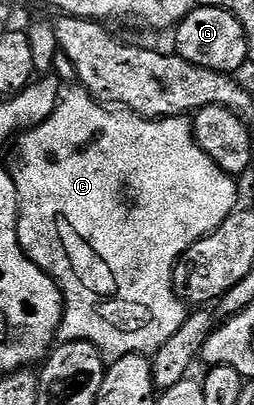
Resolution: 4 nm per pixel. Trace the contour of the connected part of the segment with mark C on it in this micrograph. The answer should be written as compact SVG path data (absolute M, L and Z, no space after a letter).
M69 87L61 94L55 111L43 123L22 132L17 145L17 234L25 254L42 271L56 281L65 297L65 310L61 316L61 326L57 329L61 341L86 341L100 351L106 362L112 363L127 355L152 355L157 352L179 327L183 327L187 316L187 305L173 290L173 269L185 256L189 248L202 237L213 233L237 209L237 182L212 161L197 146L193 138L193 122L183 117L141 117L138 113L118 111L96 101L87 90Z

